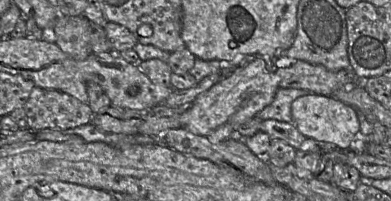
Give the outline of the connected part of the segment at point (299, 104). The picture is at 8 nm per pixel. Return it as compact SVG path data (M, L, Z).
M309 93L296 98L291 105L292 123L307 138L334 145L341 150L349 149L360 129L355 110L337 99Z

